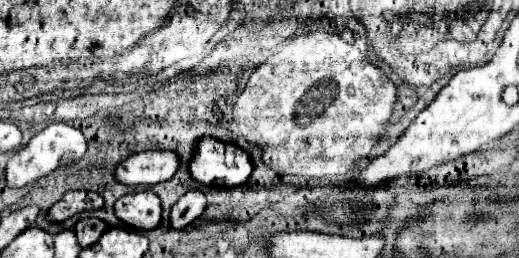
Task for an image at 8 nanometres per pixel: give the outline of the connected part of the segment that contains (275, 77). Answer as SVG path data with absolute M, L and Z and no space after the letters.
M318 30L286 40L282 44L282 52L274 54L254 70L244 92L236 100L234 118L240 134L250 146L260 148L262 162L274 172L306 178L342 176L348 174L360 160L368 158L380 136L384 136L384 126L392 114L394 100L396 88L378 66L368 62L338 34Z

